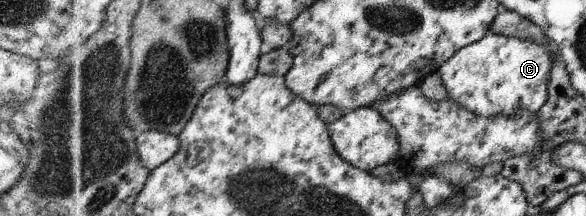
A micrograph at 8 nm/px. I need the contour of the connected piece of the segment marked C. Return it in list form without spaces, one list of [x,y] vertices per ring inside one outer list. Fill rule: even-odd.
[[[488,33],[439,68],[447,98],[481,117],[514,115],[519,107],[538,112],[549,99],[552,49],[516,37]]]

